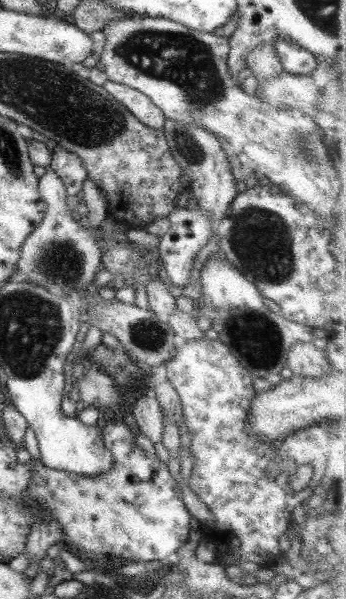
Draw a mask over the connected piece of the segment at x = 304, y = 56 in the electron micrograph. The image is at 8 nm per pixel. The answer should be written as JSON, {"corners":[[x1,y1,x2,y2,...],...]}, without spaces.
{"corners":[[274,38,274,51,278,61,280,61,283,72,290,74,302,74,302,76,310,75,317,67,318,60,310,52,300,48,298,44,294,44,288,38]]}

